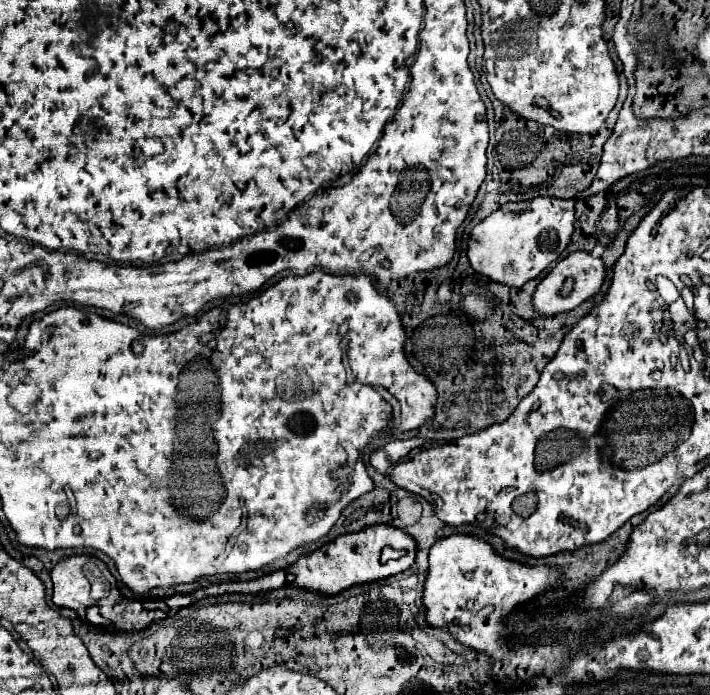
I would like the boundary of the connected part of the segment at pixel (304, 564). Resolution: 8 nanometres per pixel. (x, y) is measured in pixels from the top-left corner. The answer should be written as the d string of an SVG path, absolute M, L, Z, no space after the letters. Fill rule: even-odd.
M379 523L379 525L371 525L365 527L357 533L347 533L347 535L339 535L337 539L325 543L321 549L299 557L293 565L289 565L285 571L293 577L291 585L295 587L303 587L309 591L319 591L325 595L335 595L347 587L353 587L357 583L371 583L377 579L385 579L391 575L397 575L405 569L409 569L415 561L417 555L417 541L403 533L401 529L387 525L387 523ZM383 547L395 547L395 549L407 549L407 557L399 559L399 561L389 561L389 563L381 563L381 549Z

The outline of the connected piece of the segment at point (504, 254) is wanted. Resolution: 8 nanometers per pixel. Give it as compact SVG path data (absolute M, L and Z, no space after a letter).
M535 197L531 201L503 205L473 227L467 249L471 267L509 287L521 287L535 279L545 267L557 261L569 245L575 221L573 203L575 201L561 201L557 197Z

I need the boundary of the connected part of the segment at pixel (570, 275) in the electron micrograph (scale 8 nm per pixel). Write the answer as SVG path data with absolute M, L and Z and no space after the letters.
M577 251L567 255L565 259L561 259L547 275L545 279L537 285L533 299L531 299L531 309L539 315L551 317L563 311L571 311L575 309L579 303L583 303L585 299L593 297L601 285L603 285L603 277L605 277L605 267L603 261L597 257L591 257L585 251Z

